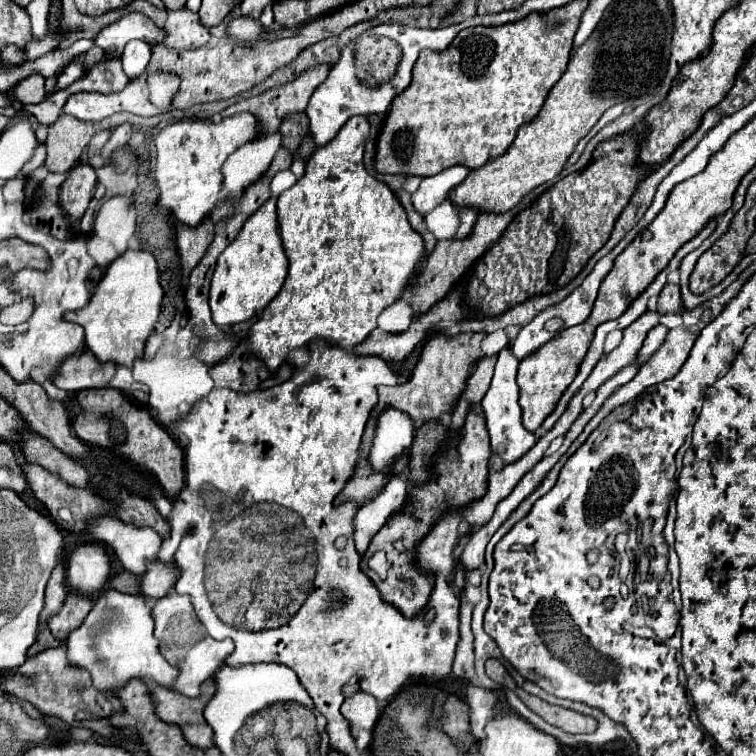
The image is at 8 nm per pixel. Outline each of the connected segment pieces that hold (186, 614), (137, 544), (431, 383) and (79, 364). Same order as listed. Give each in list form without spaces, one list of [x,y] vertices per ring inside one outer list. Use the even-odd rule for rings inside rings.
[[[172,593],[164,599],[158,599],[152,607],[152,617],[156,619],[156,637],[160,641],[160,651],[168,659],[168,663],[178,669],[178,677],[174,679],[172,687],[186,697],[198,697],[200,685],[208,677],[214,677],[224,659],[234,651],[234,643],[230,639],[216,641],[214,637],[210,637],[198,621],[190,597],[186,595]]]
[[[98,517],[88,521],[86,533],[92,541],[104,543],[120,559],[122,567],[140,577],[146,569],[146,559],[156,559],[162,537],[150,527],[126,525],[116,517]]]
[[[442,333],[432,335],[432,339],[428,339],[428,343],[424,345],[424,351],[408,381],[392,387],[378,387],[380,403],[376,413],[382,413],[386,407],[404,411],[414,421],[416,429],[428,421],[438,421],[444,413],[452,413],[460,395],[466,389],[472,367],[476,365],[478,359],[482,359],[482,351],[480,351],[482,339],[484,339],[482,333],[480,335],[462,333],[458,337],[446,337]]]
[[[82,351],[62,361],[62,365],[52,377],[52,383],[58,389],[78,393],[80,389],[108,387],[114,373],[116,373],[116,365],[112,361],[100,363],[90,351]]]

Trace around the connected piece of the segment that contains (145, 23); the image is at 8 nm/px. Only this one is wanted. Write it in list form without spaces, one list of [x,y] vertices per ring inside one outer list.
[[[128,13],[124,15],[120,21],[104,27],[98,35],[96,35],[96,45],[112,51],[116,55],[122,53],[124,45],[130,39],[142,39],[142,41],[162,41],[164,39],[164,31],[158,29],[146,15],[142,13]]]

